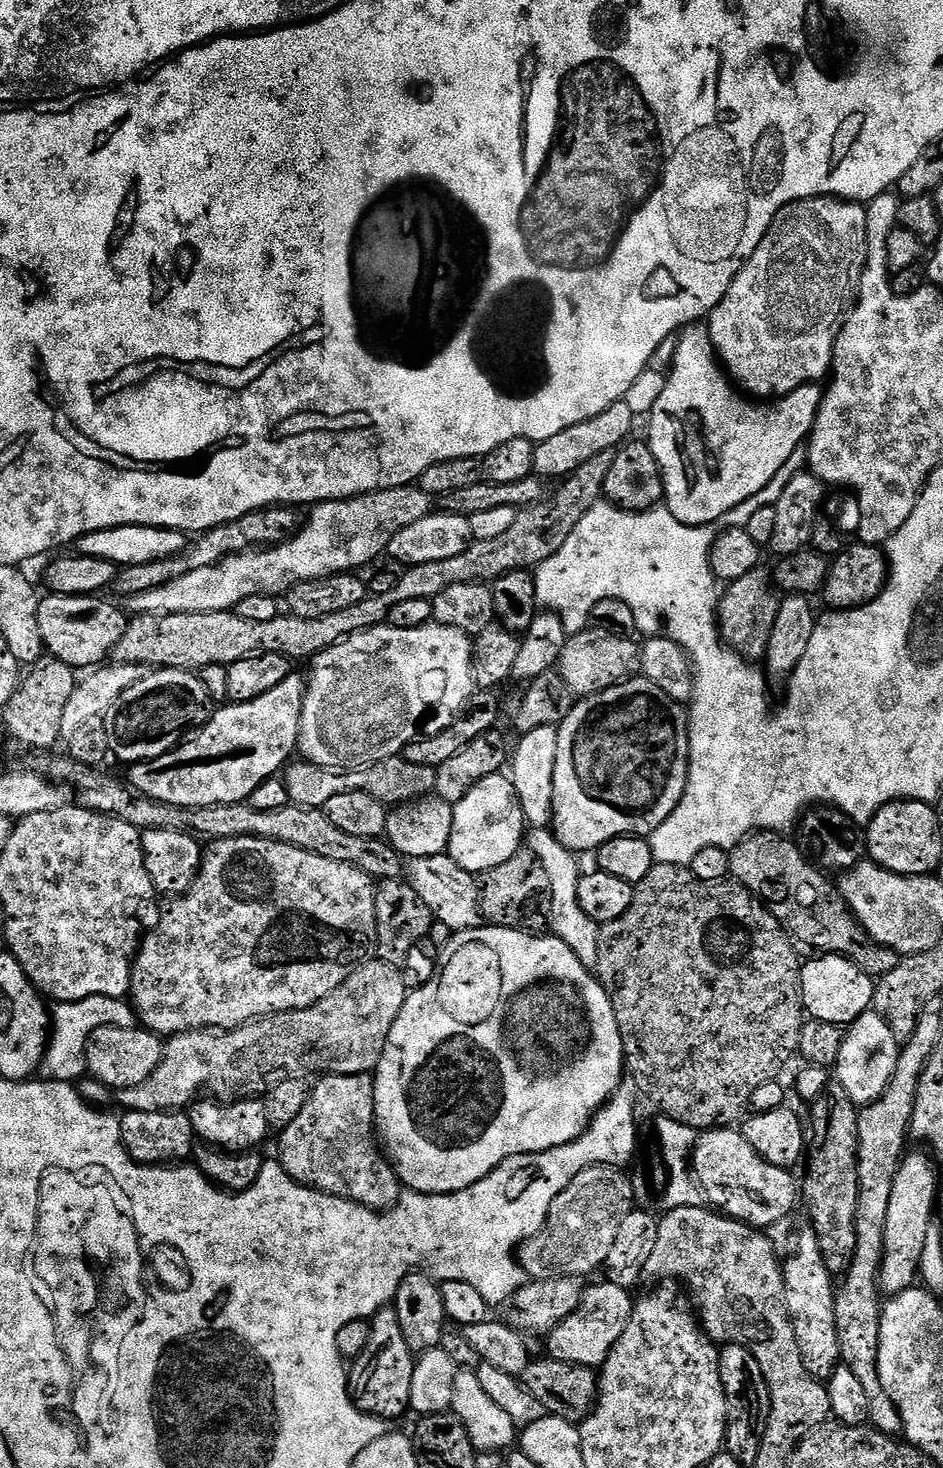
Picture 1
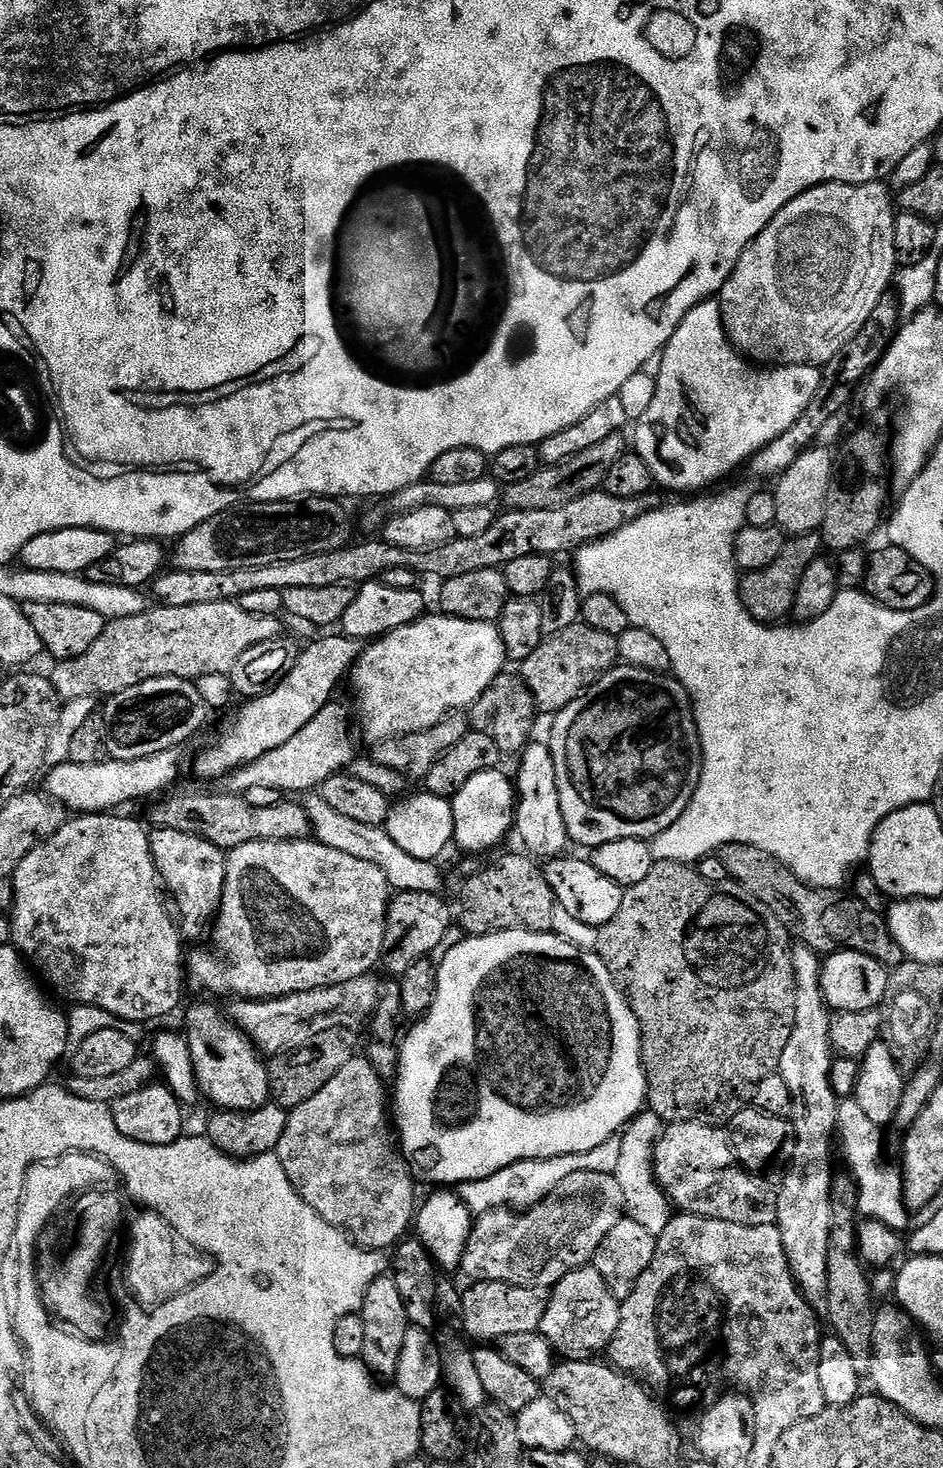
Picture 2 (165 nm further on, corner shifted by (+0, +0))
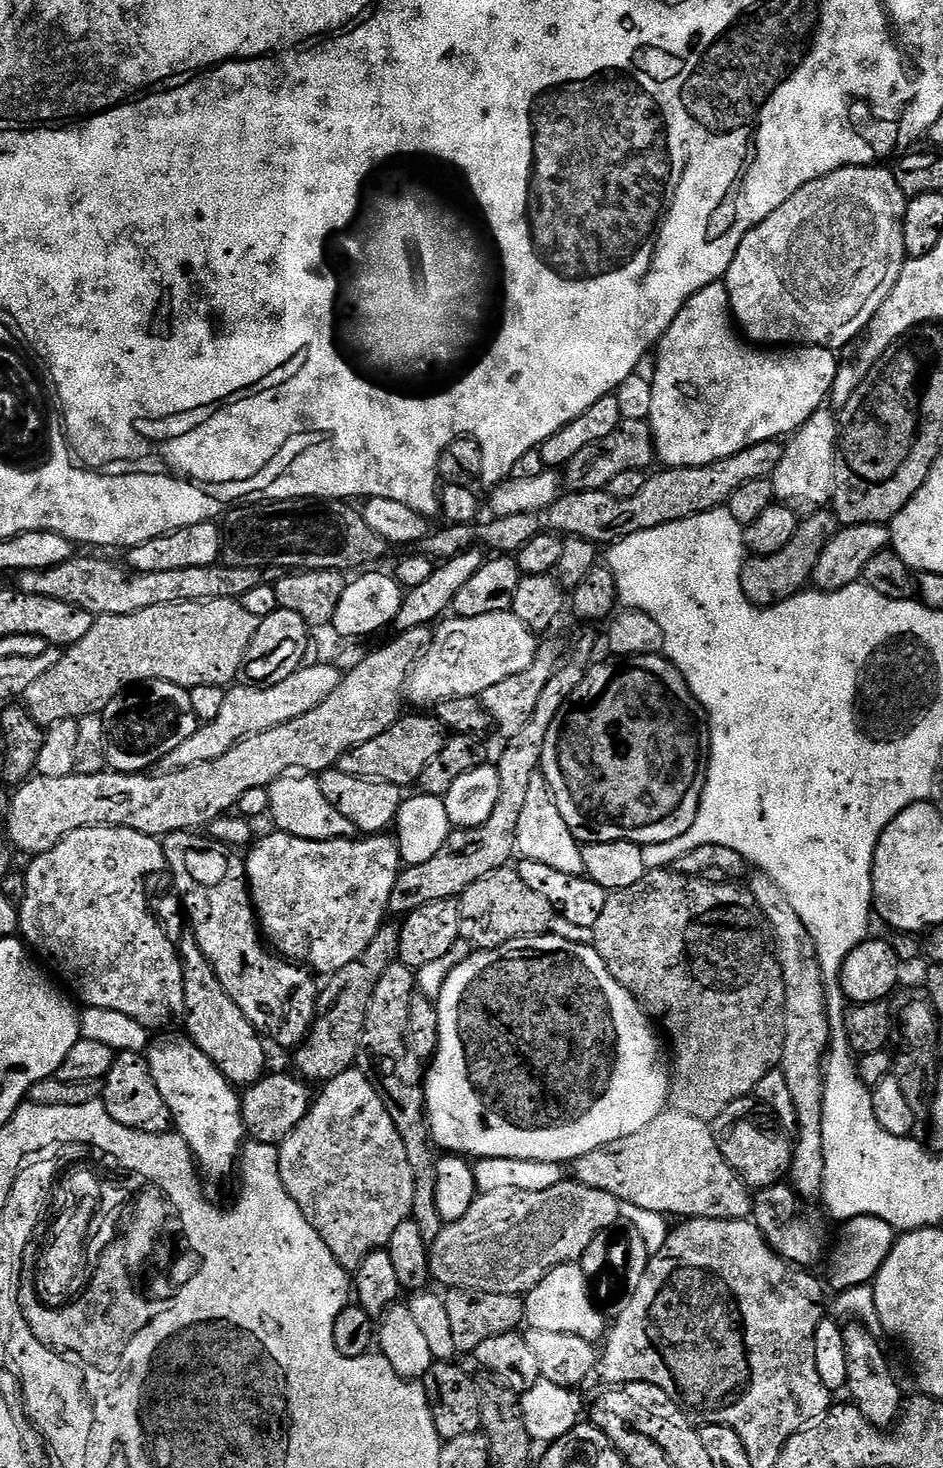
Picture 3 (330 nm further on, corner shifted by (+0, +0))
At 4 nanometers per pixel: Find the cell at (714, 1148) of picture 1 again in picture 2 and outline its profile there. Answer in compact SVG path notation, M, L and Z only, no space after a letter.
M708 1122L669 1123L654 1149L654 1171L660 1187L684 1214L738 1222L742 1226L775 1224L776 1192L742 1167L732 1148L731 1135L720 1128L723 1127Z

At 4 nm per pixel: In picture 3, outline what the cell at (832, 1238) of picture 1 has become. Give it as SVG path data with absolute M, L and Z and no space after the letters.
M848 1322L843 1325L843 1330L846 1340L847 1395L852 1395L849 1396L851 1403L876 1428L891 1429L902 1411L900 1384L892 1373L892 1364L868 1326L860 1322Z

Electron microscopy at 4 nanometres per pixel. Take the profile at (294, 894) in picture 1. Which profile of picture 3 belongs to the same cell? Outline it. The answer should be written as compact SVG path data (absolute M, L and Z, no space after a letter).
M272 830L269 836L264 836L255 841L247 849L246 871L248 873L248 893L252 896L252 907L256 910L256 918L260 925L263 939L270 945L272 952L284 959L299 962L307 966L313 973L331 974L342 970L342 966L347 966L349 962L354 962L370 942L374 942L374 936L378 930L385 927L384 916L389 915L388 903L390 894L394 890L394 882L402 868L400 858L400 847L396 845L396 837L392 834L368 834L363 838L353 838L350 840L307 840L306 838L294 838L290 834L279 830Z

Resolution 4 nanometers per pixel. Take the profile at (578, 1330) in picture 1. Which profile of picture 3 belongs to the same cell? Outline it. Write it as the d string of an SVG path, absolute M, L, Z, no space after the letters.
M579 1263L558 1266L546 1274L534 1290L526 1293L524 1318L528 1328L550 1330L550 1334L578 1334L578 1338L593 1342L603 1341L606 1336L606 1317L600 1311L588 1283L588 1275Z

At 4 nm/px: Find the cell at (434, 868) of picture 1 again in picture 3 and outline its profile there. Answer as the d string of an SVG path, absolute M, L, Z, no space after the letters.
M285 774L268 785L270 806L268 816L275 827L294 838L307 840L350 840L357 835L354 822L345 818L326 802L326 794L322 794L319 779L312 774Z

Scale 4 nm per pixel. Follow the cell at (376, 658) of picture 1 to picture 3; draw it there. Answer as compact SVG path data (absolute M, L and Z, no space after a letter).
M512 611L486 614L483 618L445 619L435 629L432 643L412 666L406 689L407 703L435 706L459 696L479 698L490 686L502 682L502 678L522 674L534 662L537 647L537 633L530 631Z

